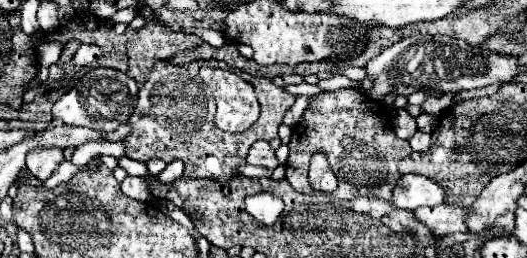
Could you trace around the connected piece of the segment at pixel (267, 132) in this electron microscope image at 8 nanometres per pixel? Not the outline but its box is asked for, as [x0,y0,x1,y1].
[125,60,295,182]

